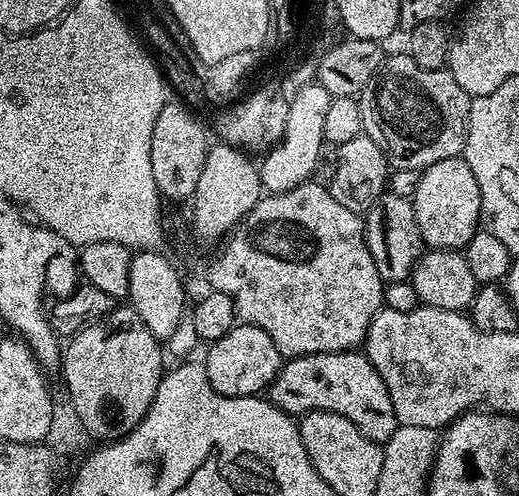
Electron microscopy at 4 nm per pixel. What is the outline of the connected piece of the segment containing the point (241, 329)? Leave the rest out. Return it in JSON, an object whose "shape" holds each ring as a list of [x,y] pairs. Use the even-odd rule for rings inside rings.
{"shape":[[[238,322],[231,330],[227,330],[227,334],[223,334],[223,338],[212,341],[206,348],[209,349],[203,357],[205,373],[220,396],[255,396],[264,393],[281,372],[283,357],[279,354],[275,342],[271,342],[271,334],[254,324]]]}

